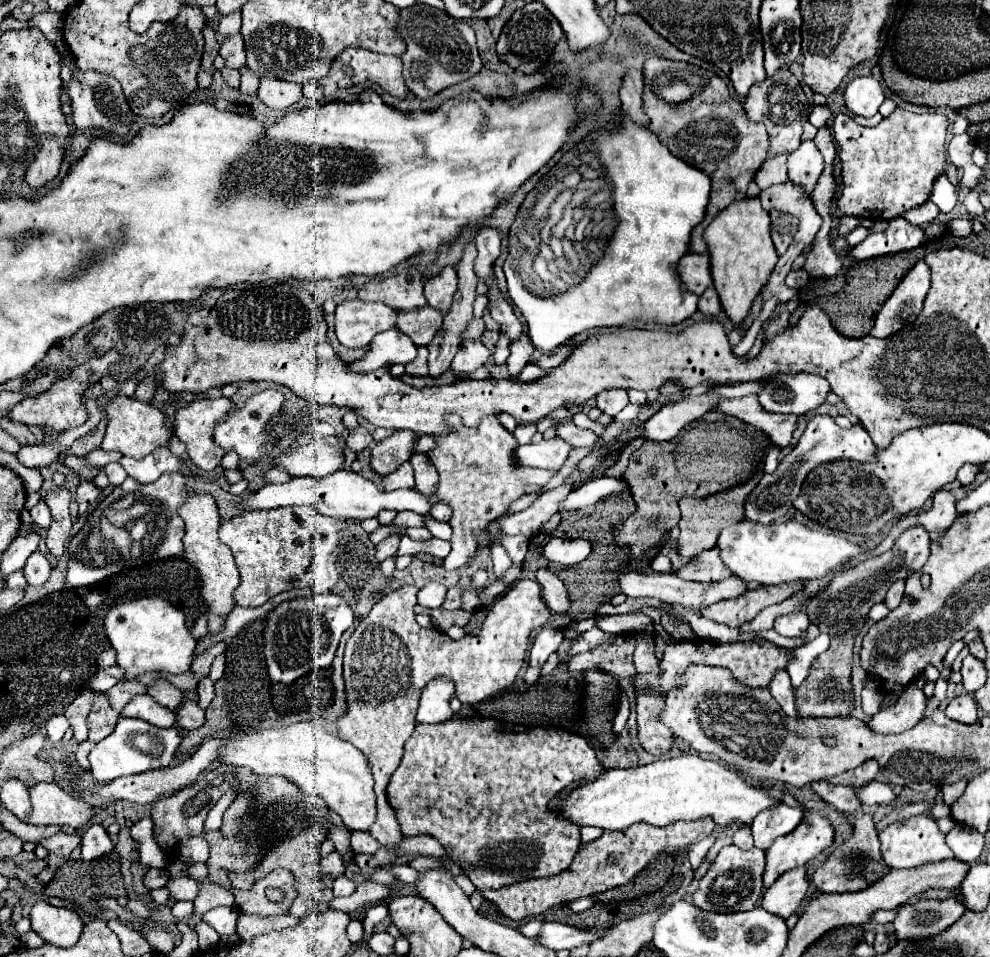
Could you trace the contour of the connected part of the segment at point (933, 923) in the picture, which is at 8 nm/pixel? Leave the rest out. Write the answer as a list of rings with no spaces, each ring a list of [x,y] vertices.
[[[954,898],[942,900],[942,902],[920,900],[914,906],[898,906],[898,916],[892,924],[894,924],[894,930],[896,930],[896,938],[926,938],[926,936],[934,936],[934,934],[946,930],[948,926],[952,926],[964,912],[966,912],[964,904],[960,904]]]

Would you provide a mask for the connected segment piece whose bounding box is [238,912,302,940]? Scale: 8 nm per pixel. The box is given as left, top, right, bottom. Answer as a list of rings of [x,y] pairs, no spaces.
[[[238,914],[238,936],[242,940],[252,940],[254,936],[266,934],[270,930],[282,930],[298,926],[302,920],[284,914],[284,916],[250,916],[250,914]]]

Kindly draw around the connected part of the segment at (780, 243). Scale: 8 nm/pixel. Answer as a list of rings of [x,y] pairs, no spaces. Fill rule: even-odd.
[[[776,210],[770,212],[770,218],[772,218],[772,240],[774,240],[774,246],[776,246],[776,252],[782,256],[788,250],[788,246],[794,238],[798,222],[792,214],[776,212]]]

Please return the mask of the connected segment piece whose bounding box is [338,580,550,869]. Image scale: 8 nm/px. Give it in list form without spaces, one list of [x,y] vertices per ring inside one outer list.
[[[518,580],[504,596],[496,598],[484,620],[484,628],[474,638],[452,640],[445,632],[418,626],[414,618],[418,588],[404,586],[382,596],[370,616],[366,616],[346,642],[344,650],[344,680],[348,714],[338,720],[338,736],[352,742],[368,756],[378,798],[378,820],[370,834],[380,842],[380,850],[363,857],[354,854],[359,868],[379,868],[396,864],[400,858],[398,842],[402,832],[392,806],[386,800],[386,784],[400,764],[404,742],[412,736],[416,726],[416,710],[422,688],[440,674],[452,676],[456,696],[462,704],[478,704],[486,698],[508,690],[520,672],[532,630],[540,628],[550,612],[542,600],[542,590],[536,580]]]

